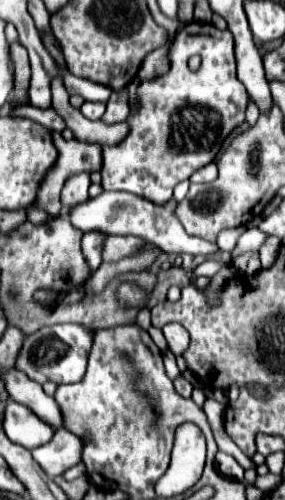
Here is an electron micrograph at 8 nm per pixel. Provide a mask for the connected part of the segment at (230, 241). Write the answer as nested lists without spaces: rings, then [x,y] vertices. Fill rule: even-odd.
[[[241,226],[241,228],[231,228],[231,230],[221,230],[221,232],[219,232],[219,238],[217,238],[217,246],[219,246],[221,250],[225,250],[225,252],[231,252],[231,250],[235,248],[237,238],[239,238],[243,232],[245,232],[245,226]]]

